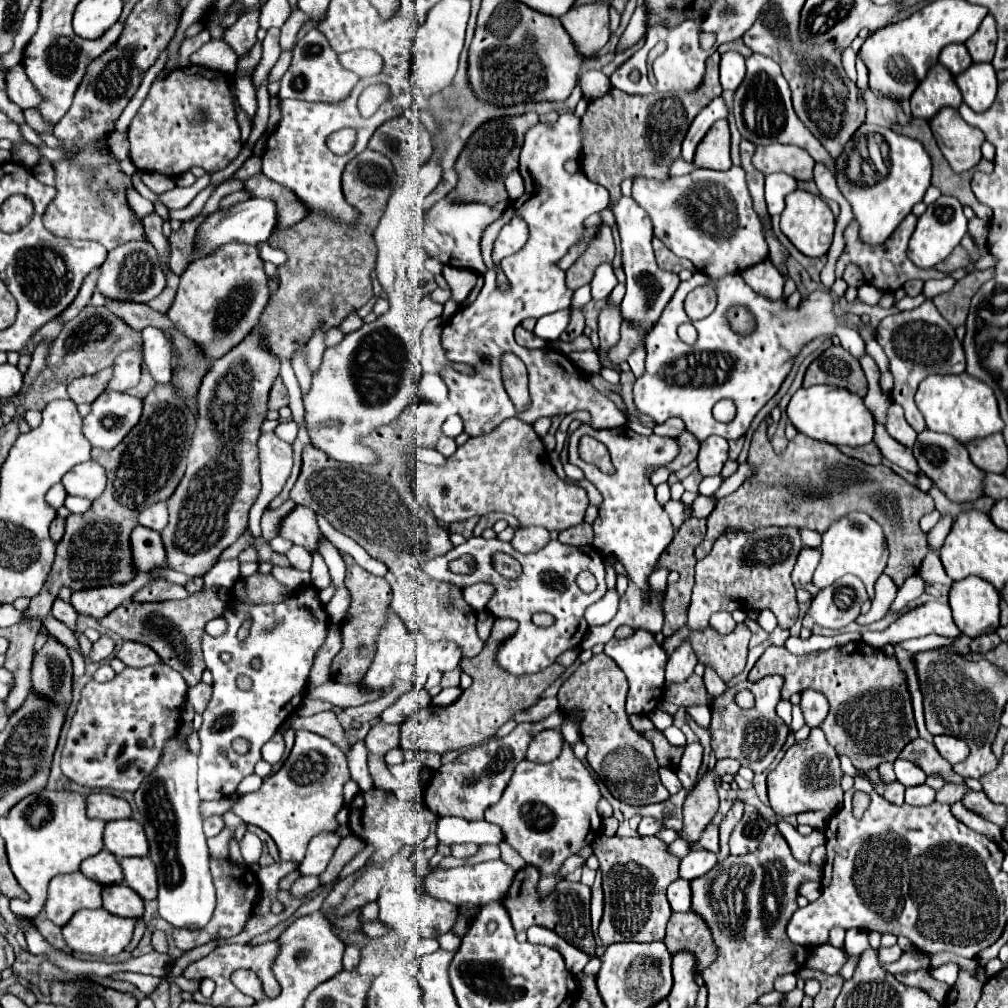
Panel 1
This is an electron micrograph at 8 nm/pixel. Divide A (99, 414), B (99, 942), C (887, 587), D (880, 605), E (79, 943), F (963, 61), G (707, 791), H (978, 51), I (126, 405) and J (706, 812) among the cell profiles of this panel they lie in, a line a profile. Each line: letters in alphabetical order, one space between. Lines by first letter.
A I
B E
C D
F
G J
H

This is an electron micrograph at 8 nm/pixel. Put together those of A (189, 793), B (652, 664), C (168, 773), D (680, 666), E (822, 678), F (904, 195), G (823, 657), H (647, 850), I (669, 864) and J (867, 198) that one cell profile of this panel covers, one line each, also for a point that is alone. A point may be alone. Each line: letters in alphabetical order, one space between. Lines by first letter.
A C
B
D
E G
F J
H I

